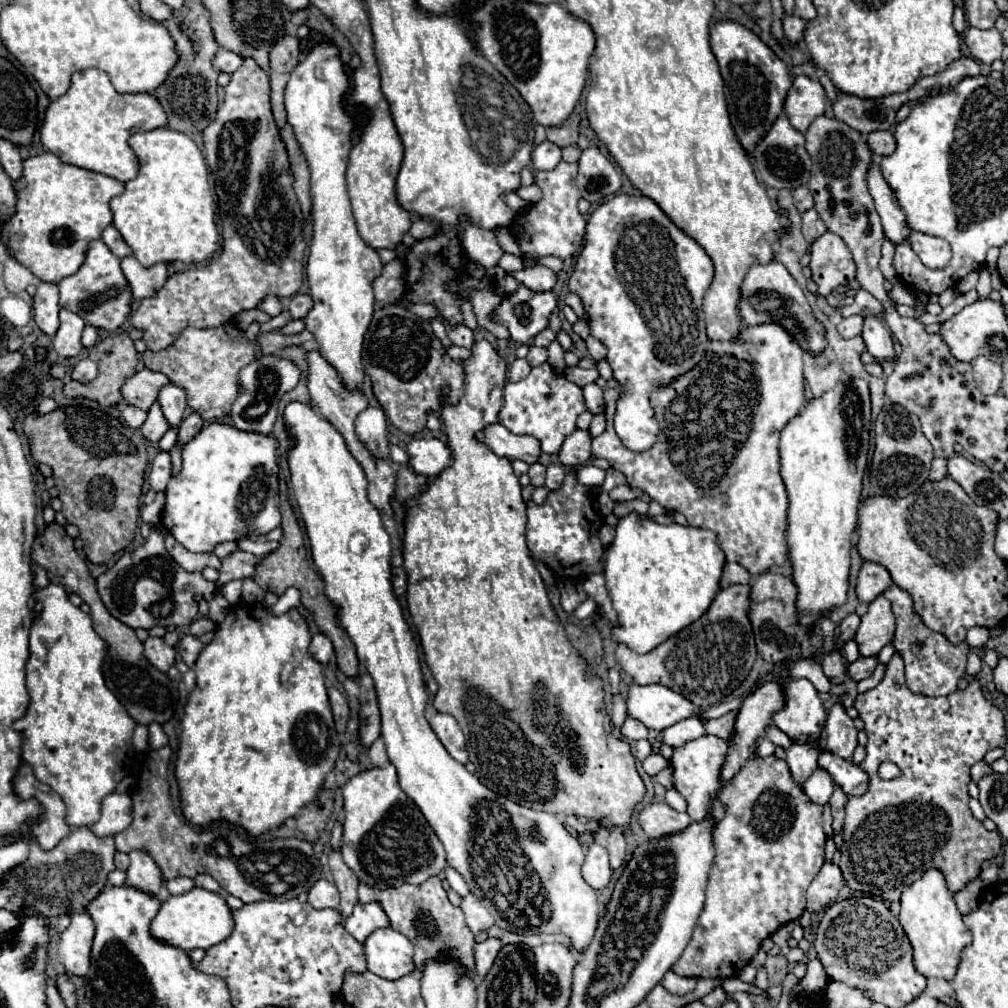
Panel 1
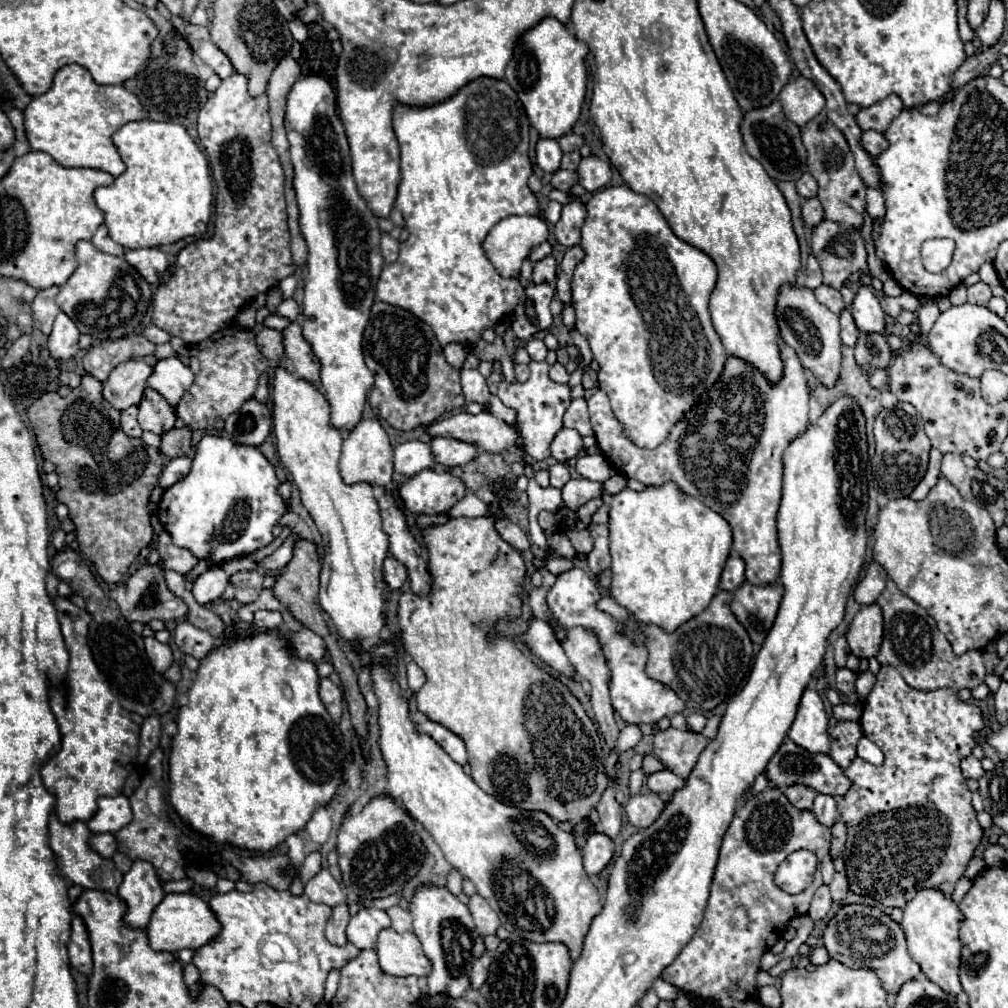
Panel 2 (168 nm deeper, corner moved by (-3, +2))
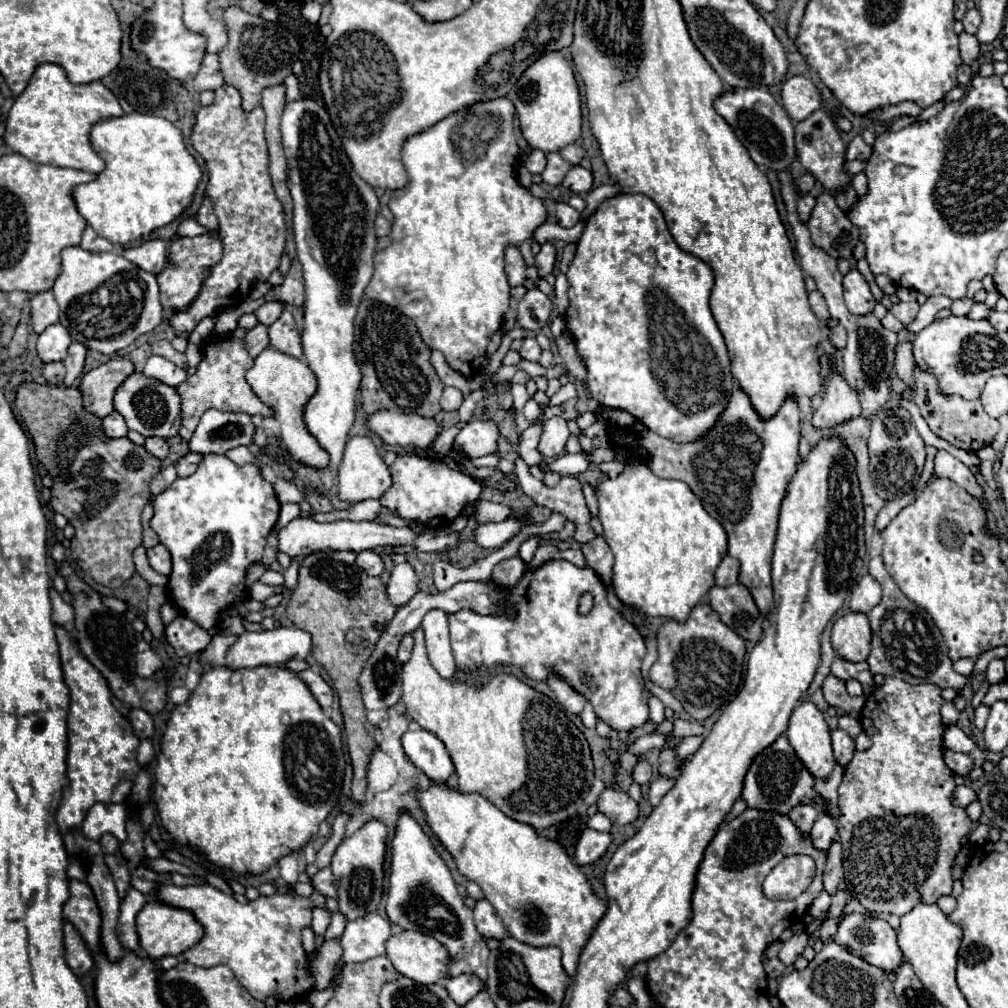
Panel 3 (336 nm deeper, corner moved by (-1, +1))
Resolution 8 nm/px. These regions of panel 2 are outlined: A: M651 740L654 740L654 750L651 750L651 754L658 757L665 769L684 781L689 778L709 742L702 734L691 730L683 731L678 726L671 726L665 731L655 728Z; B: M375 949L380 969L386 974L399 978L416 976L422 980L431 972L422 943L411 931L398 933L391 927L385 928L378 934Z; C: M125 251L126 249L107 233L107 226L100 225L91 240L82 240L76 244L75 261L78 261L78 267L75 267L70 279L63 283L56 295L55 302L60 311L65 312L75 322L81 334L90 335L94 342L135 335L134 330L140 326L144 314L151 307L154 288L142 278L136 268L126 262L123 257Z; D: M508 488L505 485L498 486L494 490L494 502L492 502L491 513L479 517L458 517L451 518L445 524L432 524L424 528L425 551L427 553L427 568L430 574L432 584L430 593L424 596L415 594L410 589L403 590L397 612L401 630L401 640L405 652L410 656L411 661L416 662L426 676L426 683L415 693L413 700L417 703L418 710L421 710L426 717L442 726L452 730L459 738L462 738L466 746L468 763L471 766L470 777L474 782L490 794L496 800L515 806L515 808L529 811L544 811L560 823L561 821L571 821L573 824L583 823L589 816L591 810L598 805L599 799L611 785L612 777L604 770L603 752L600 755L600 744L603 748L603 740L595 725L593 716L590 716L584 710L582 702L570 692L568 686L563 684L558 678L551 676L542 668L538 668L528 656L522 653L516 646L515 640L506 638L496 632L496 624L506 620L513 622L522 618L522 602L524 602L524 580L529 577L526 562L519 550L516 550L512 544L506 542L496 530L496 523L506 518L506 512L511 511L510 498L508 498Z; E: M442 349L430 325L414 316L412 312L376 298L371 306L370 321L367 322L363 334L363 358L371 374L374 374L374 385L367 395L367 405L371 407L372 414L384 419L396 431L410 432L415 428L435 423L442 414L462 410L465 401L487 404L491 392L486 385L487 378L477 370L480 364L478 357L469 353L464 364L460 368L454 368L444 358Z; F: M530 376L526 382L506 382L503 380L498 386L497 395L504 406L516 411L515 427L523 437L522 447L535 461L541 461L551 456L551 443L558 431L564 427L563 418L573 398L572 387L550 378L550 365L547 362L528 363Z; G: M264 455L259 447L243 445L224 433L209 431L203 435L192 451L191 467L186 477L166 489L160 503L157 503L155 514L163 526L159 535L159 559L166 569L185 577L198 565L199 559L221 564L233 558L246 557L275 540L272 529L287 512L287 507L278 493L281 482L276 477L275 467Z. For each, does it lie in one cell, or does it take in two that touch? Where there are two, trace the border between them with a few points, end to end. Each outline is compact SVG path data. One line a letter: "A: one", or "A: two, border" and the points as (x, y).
A: one
B: one
C: two, border (91, 240), (91, 243), (97, 249), (122, 257)
D: one
E: two, border (476, 369), (465, 368), (460, 373), (461, 390), (465, 400)
F: one
G: two, border (163, 529), (166, 530), (174, 544), (186, 547), (198, 559)

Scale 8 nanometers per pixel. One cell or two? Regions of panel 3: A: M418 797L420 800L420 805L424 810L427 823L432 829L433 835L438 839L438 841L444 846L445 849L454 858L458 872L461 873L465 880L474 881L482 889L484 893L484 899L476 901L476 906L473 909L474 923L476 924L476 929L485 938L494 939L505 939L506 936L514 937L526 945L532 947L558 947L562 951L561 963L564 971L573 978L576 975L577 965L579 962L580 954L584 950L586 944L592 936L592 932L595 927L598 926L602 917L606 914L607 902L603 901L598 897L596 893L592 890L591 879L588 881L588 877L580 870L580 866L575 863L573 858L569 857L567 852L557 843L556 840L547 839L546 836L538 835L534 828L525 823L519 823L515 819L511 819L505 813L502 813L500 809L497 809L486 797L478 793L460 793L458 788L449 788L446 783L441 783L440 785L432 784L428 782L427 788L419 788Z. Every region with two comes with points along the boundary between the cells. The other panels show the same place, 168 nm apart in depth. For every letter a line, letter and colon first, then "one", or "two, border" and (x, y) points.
A: two, border (484, 898), (492, 905), (509, 935)

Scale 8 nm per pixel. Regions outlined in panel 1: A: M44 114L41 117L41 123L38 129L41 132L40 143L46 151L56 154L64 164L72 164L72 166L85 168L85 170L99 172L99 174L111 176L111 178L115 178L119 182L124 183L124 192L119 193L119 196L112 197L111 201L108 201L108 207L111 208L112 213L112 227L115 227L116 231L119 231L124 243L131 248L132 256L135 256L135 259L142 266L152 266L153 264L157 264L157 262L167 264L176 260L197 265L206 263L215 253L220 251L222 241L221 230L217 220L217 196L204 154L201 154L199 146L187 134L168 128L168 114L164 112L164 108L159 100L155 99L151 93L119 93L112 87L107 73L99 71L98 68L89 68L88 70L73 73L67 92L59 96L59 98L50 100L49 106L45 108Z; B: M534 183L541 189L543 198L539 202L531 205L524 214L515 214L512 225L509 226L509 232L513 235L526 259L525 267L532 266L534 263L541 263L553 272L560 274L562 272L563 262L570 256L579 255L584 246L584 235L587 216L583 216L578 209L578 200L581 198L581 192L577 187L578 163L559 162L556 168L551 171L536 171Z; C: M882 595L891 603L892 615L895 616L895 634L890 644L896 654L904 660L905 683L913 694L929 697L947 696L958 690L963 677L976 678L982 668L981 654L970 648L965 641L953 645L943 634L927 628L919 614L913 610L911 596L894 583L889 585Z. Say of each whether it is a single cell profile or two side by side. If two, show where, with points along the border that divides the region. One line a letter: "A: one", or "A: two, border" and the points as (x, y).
A: two, border (167, 127), (139, 131), (128, 138), (127, 145), (135, 156), (138, 171), (124, 183)
B: two, border (561, 259), (556, 255), (549, 254), (537, 257), (534, 262)
C: two, border (972, 649), (966, 655), (967, 659), (964, 667), (967, 675)

